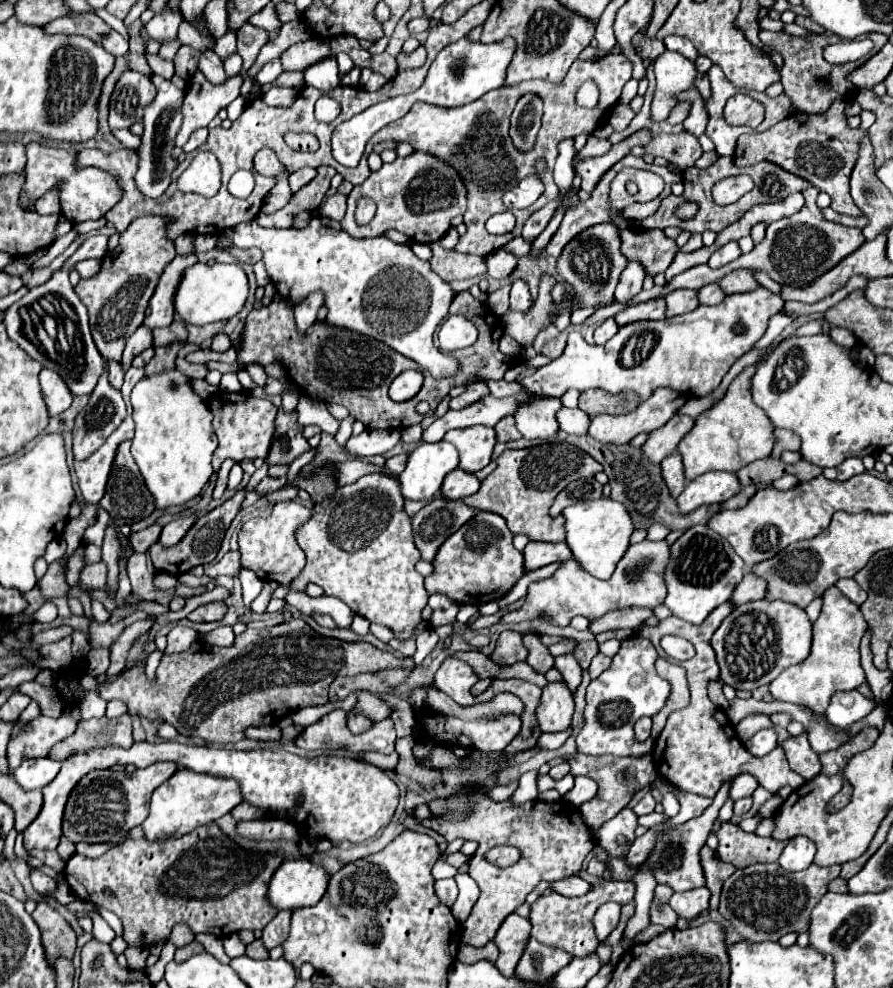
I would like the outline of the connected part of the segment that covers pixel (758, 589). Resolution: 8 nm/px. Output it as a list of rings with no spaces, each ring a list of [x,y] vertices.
[[[746,573],[744,581],[734,589],[730,603],[732,605],[744,605],[744,603],[764,599],[764,591],[766,591],[766,581],[762,581],[760,577],[756,577],[752,573]]]

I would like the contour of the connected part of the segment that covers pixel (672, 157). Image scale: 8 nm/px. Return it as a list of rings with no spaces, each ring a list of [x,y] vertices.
[[[686,131],[678,133],[678,135],[660,133],[644,149],[650,155],[660,155],[666,161],[672,161],[682,171],[688,169],[688,167],[692,167],[694,161],[700,159],[700,155],[702,155],[702,147],[700,147],[698,139],[694,135],[690,135],[690,133],[686,133]]]

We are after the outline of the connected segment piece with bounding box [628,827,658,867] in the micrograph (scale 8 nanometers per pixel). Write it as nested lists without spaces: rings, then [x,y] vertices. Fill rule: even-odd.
[[[658,827],[654,829],[648,829],[642,837],[636,837],[634,843],[630,845],[630,851],[628,851],[628,863],[634,867],[634,865],[640,865],[646,855],[650,853],[650,849],[654,847],[654,841],[656,841],[656,833],[658,833]]]

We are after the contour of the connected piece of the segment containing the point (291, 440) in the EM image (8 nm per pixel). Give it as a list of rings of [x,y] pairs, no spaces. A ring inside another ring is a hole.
[[[280,409],[276,417],[274,439],[266,455],[266,463],[268,465],[290,465],[296,457],[310,451],[312,447],[300,433],[302,433],[302,425],[298,425],[296,413],[292,411],[286,415]]]

